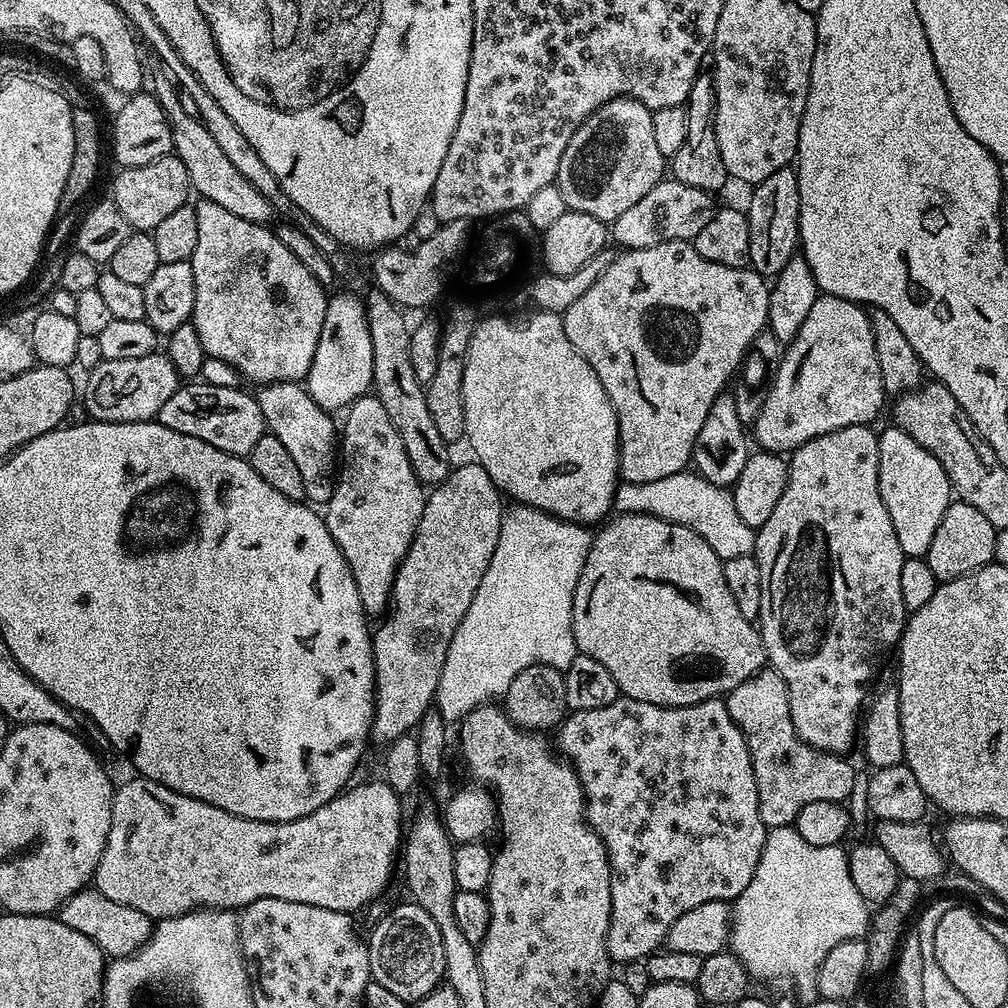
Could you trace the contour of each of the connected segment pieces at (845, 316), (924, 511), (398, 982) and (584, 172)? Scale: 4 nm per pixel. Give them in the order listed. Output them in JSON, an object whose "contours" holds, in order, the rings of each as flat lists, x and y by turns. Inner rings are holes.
{"contours":[[[827,294,817,295,814,306,810,306,810,314,806,318,806,322,802,322,802,326,798,330,798,334,790,341,787,341,785,350,779,357,774,375,771,377,770,385,772,389,768,392,768,397,764,400,764,405,760,408,760,413,756,416,756,436,754,432,754,440,756,440,761,449,777,454,788,454,797,448,801,448,807,440,818,438,822,434,830,434,834,430,842,430,846,426,858,426,859,424,871,425,872,420,876,420,881,412,876,408,860,408,860,400,868,400,868,404,872,404,872,400,876,400,882,408,886,404,886,393,884,391,884,383,882,382,882,370,878,366,878,354,868,356,868,348,874,346,874,330,872,323,868,321,868,312,855,300,843,300,841,296,830,296],[864,356,868,356,868,360,872,360,872,376,876,376,876,380,872,380,872,388,868,388,868,392,860,392,860,388,864,388,864,384,868,384,868,364,864,364]],[[889,426,879,433,878,442,878,490,890,518,894,522,894,534,898,534,898,546,902,546,905,557,920,558,927,553,930,538,942,522,948,505,953,499,952,484,946,470,910,434,900,428]],[[415,902,400,904,393,912,388,912,376,924,372,937,367,937,368,946,368,970,373,981,380,983,396,994,398,998,407,1002,419,1002,424,996,429,996,434,989,445,979,444,951,442,950,442,938,434,918,426,914]],[[617,98,606,102,597,112,584,119,582,126,574,130,574,138,570,138,570,146,566,146,566,154,562,154,562,162,556,171,554,181,562,190,562,198,566,198,569,209,573,212,590,214,605,222,617,220,634,202,646,198,650,190,666,176,666,157,658,150,654,139,654,122,652,112,640,100]]]}

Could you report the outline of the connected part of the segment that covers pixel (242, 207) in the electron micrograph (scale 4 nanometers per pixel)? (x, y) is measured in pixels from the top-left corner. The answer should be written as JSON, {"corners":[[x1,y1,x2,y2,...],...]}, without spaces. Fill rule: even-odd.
{"corners":[[167,75,164,76,156,76,153,80,151,77,150,88,152,84,151,91,164,108,164,114,172,128,172,152,182,162,182,166,186,166,189,185,195,191,197,188,203,199,218,202,222,210,230,210,230,214,238,214,238,218,246,218,252,224,268,222,274,212,273,205,266,198,262,198,262,194,258,194,258,190,254,190,254,186,250,186,250,182,246,182,246,178,242,178,238,170,234,170,234,162,230,162,230,158,222,154,222,149,218,142,214,142,210,130,206,130,203,120,193,115,187,107,184,109,180,105,181,93,177,85]]}

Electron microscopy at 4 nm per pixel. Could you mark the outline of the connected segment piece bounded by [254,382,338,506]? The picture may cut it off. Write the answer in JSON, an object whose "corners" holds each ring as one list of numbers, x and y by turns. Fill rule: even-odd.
{"corners":[[273,382,257,387,254,392,264,415,267,431,286,446,290,458,298,465,304,483,304,500,316,506,327,505,336,489,334,473,338,468,338,432,320,428,324,424,325,409,317,406,299,383],[313,500,313,501,312,501]]}

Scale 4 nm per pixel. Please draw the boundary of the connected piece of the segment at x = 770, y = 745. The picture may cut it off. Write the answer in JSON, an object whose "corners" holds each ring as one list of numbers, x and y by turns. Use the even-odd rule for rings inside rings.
{"corners":[[770,666,765,667,746,682,738,685,733,692,727,693,726,703,730,710,730,718,734,718,748,744,760,799,760,817,769,829,795,825,796,815,802,810,802,806,810,806,810,802,847,801,847,796,856,788,855,770,844,761,847,759,843,755,835,752,819,752,796,733,790,714,788,687,782,674,778,674]]}

